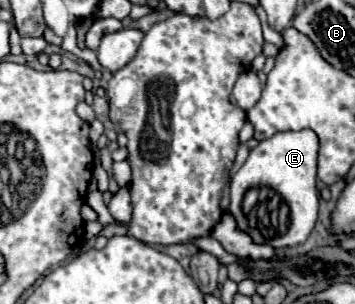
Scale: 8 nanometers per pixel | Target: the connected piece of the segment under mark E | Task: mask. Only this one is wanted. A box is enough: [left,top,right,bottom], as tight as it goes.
[229,130,319,248]

